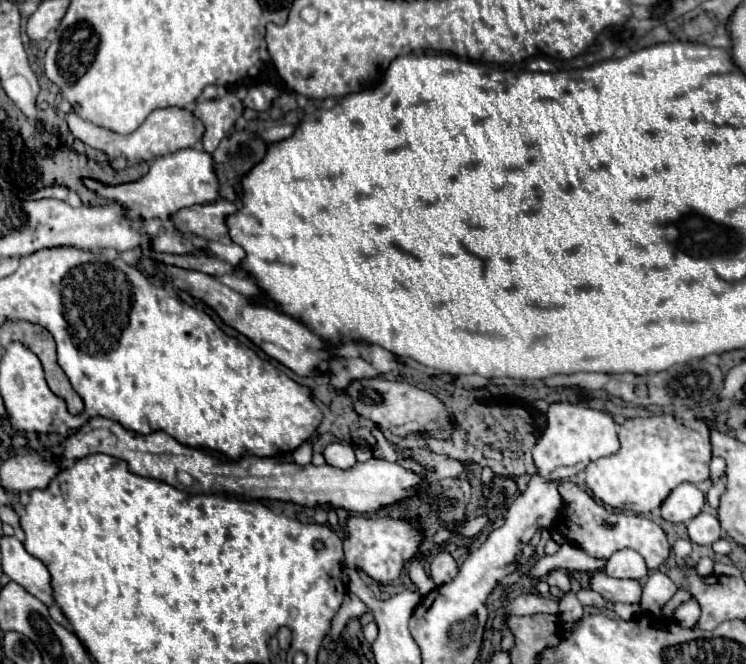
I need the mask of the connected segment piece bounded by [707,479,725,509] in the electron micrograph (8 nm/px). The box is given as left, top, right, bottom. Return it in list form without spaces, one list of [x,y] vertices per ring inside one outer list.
[[[723,479],[709,489],[709,493],[707,493],[707,503],[709,503],[713,509],[719,507],[719,497],[721,497],[723,491],[725,491],[725,481],[723,481]]]

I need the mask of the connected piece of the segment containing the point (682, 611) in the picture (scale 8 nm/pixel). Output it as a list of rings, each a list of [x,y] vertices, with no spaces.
[[[689,599],[687,603],[675,609],[675,619],[679,621],[681,627],[691,627],[699,619],[699,605],[693,599]]]

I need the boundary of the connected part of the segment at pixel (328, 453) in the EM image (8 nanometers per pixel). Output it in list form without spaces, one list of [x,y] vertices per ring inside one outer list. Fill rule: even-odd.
[[[329,443],[325,449],[323,449],[323,457],[329,465],[333,467],[339,467],[339,469],[349,469],[355,465],[355,453],[351,449],[351,443]]]

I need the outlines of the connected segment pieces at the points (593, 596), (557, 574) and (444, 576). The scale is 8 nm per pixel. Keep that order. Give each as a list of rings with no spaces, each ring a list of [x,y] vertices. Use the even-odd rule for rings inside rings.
[[[582,588],[577,592],[576,596],[583,606],[592,606],[598,609],[606,609],[608,607],[606,600],[599,593],[589,588]]]
[[[555,570],[547,576],[547,583],[549,586],[556,586],[561,589],[565,594],[569,593],[569,580],[566,571]],[[553,574],[553,578],[550,576]]]
[[[441,551],[437,554],[430,565],[431,578],[437,586],[443,583],[449,583],[455,575],[457,575],[457,563],[453,561],[453,557],[447,551]]]

